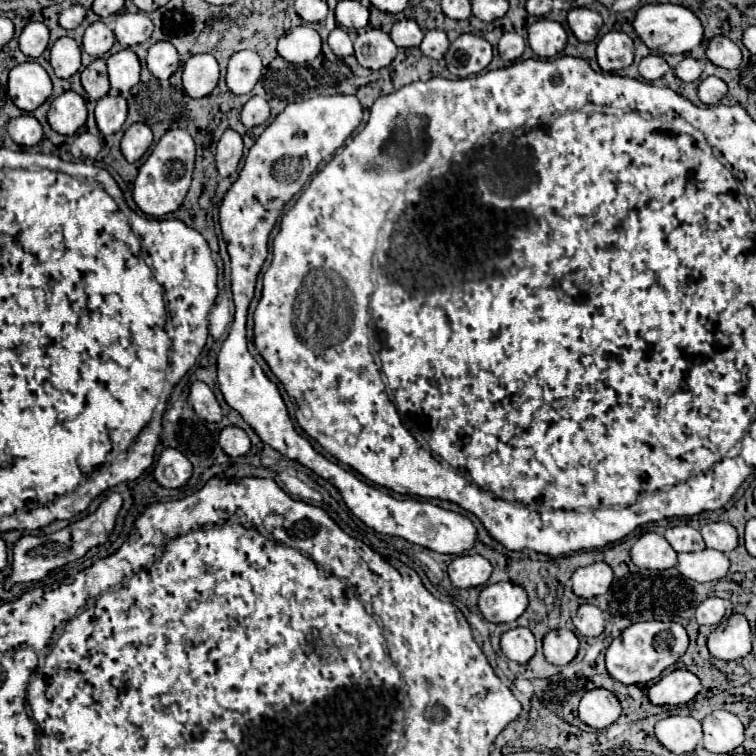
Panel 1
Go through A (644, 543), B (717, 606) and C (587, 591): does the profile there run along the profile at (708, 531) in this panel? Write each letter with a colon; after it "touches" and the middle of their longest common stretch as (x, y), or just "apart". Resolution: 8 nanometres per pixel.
A: apart
B: apart
C: apart

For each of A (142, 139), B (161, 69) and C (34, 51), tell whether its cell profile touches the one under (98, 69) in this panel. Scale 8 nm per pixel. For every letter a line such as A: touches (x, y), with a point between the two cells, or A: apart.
A: apart
B: apart
C: apart

